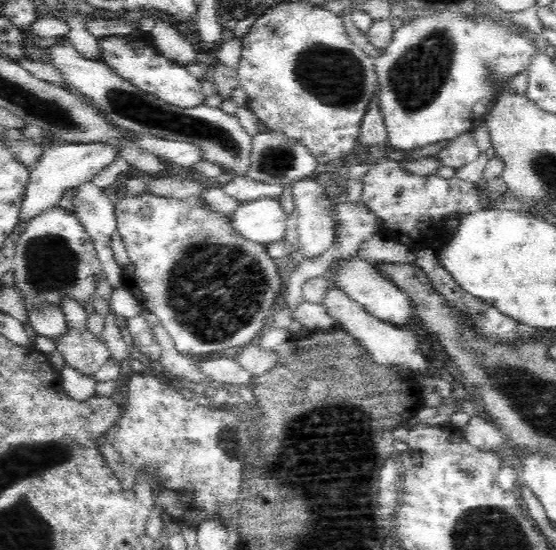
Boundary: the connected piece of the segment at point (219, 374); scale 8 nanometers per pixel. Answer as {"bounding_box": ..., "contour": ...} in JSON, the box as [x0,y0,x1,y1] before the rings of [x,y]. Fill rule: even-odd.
{"bounding_box":[196,356,256,388],"contour":[[[232,356],[199,361],[196,365],[215,385],[238,384],[249,388],[256,386],[255,376],[241,368]]]}

